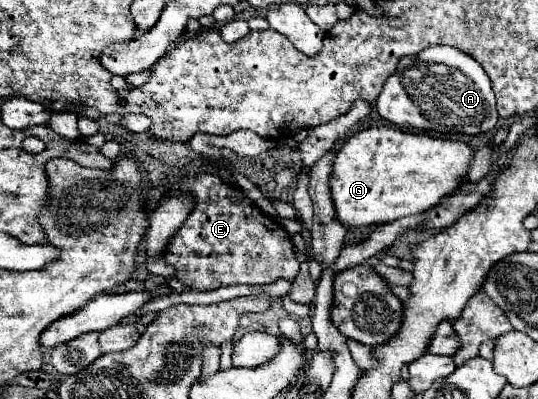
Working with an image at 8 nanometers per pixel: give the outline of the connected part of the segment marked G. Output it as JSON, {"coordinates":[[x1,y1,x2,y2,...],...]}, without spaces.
{"coordinates":[[393,127,363,129,335,153,329,181,337,217,345,227,365,227,423,213,467,179,471,157,473,149,463,141,435,139]]}

